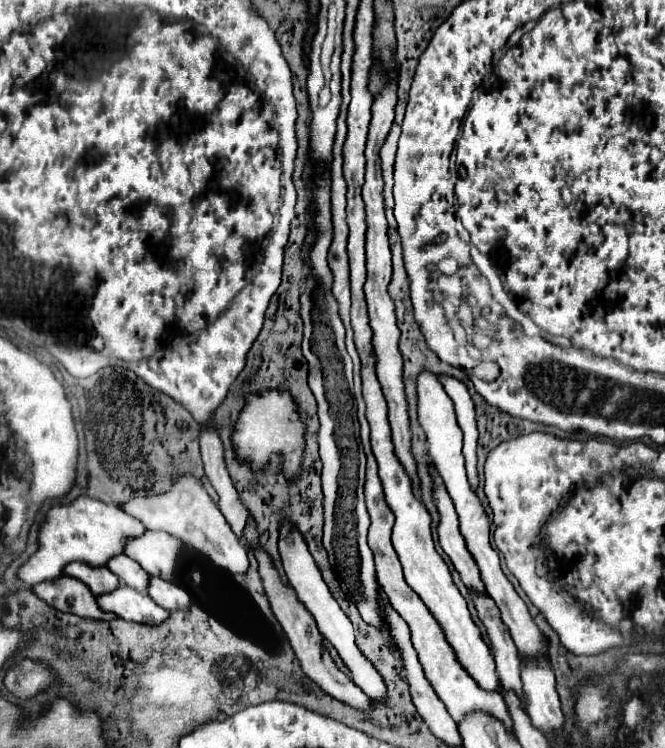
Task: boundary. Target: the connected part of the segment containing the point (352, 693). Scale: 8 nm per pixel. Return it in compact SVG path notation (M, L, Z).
M257 551L257 559L259 559L259 575L263 579L263 585L265 585L265 593L271 601L271 609L277 617L277 621L281 623L297 659L301 661L301 667L303 667L303 673L313 679L327 695L335 697L337 701L345 703L345 705L351 705L353 709L357 711L371 711L371 699L351 681L351 677L347 677L343 671L339 671L333 663L333 659L329 657L327 649L323 647L323 635L319 633L317 625L315 625L315 619L311 617L311 613L303 607L303 603L297 599L293 587L285 587L281 581L279 581L279 575L271 563L271 559L263 553L263 551Z

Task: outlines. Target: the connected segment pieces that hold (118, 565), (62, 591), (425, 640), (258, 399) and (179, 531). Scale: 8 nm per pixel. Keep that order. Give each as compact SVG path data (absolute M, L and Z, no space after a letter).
M117 555L111 559L111 563L107 567L131 589L147 593L147 583L151 581L151 575L147 575L147 571L143 571L139 567L139 563L135 563L131 557Z
M63 575L57 581L43 581L35 585L33 591L39 599L43 599L47 605L59 611L71 611L73 615L87 617L87 619L99 619L99 621L115 619L115 615L103 613L91 589L75 577Z
M333 283L333 295L339 303L339 315L345 323L347 329L347 351L353 359L355 365L355 399L359 405L359 423L361 423L361 441L365 447L365 455L367 455L367 481L365 481L365 503L367 503L367 511L371 515L371 527L369 527L369 547L375 555L375 571L377 571L377 581L389 601L389 605L407 621L409 629L411 629L411 643L419 655L419 663L423 665L425 677L431 683L431 687L435 689L437 697L445 703L449 715L453 717L453 721L459 725L467 715L473 715L473 711L487 711L487 715L495 715L497 719L503 719L503 727L507 727L507 731L511 731L511 715L507 715L507 705L503 703L503 697L499 693L487 693L483 689L479 689L479 685L469 677L469 673L459 665L453 649L449 647L449 643L445 641L445 635L441 631L441 627L437 625L435 617L431 615L431 611L425 607L425 603L419 599L419 595L415 595L415 591L405 583L403 579L403 571L401 571L401 563L399 557L395 555L395 549L391 545L391 529L393 529L393 511L389 509L389 505L385 503L385 495L383 495L383 487L377 475L377 461L373 457L371 451L371 443L369 443L369 423L365 417L365 401L361 395L361 359L359 353L355 351L355 341L353 341L353 331L351 331L351 323L349 321L349 311L347 311L347 287L351 283Z
M263 391L263 395L251 395L247 407L239 411L239 419L233 429L233 451L239 463L247 463L255 475L261 475L269 465L269 455L283 457L283 469L291 479L295 471L303 467L305 453L305 423L299 417L299 403L291 391Z
M189 475L179 477L169 493L131 499L123 505L123 511L135 515L151 531L167 531L169 535L185 541L199 555L203 555L215 567L227 571L229 575L245 577L249 571L247 549L243 547L243 543L239 543L237 535L231 531L231 525L227 523L227 519L223 519L221 511L195 477Z

